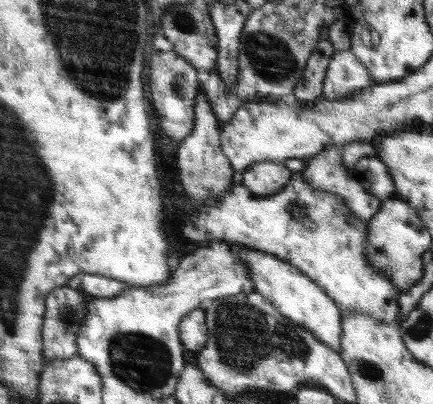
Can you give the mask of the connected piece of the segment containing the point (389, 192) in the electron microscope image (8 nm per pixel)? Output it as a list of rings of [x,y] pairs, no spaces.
[[[377,156],[360,158],[354,168],[356,179],[359,180],[363,188],[369,190],[381,202],[395,195],[396,187],[391,170]]]

